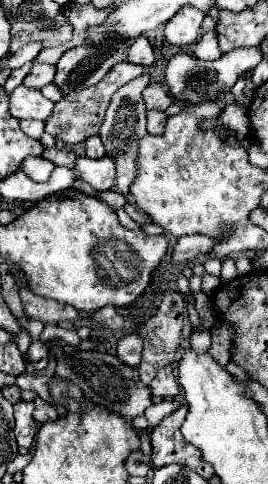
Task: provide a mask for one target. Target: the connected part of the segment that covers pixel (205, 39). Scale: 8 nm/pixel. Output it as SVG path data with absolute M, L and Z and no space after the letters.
M208 31L200 37L200 41L194 45L194 57L202 59L202 61L216 61L220 57L220 49L216 43L216 31Z

